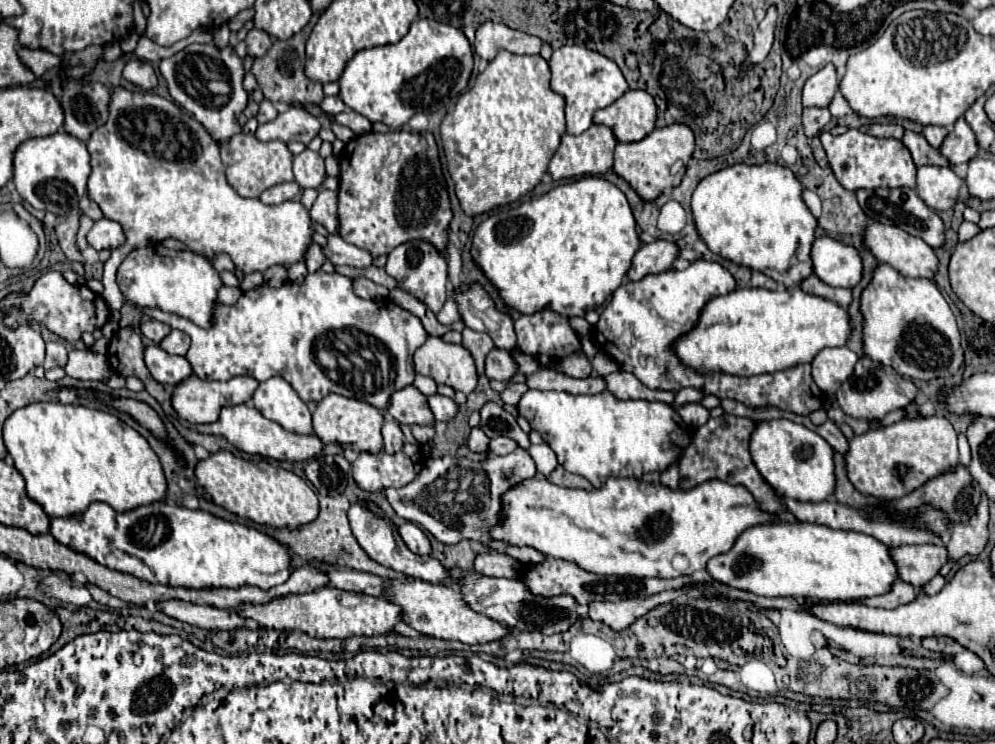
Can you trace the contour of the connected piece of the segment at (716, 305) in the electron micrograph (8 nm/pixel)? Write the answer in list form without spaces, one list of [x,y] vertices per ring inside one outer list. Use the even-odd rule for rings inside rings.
[[[798,286],[786,290],[738,288],[704,306],[698,326],[678,338],[676,354],[698,372],[722,370],[754,376],[812,362],[826,346],[846,346],[850,334],[850,314],[834,300],[808,294]]]

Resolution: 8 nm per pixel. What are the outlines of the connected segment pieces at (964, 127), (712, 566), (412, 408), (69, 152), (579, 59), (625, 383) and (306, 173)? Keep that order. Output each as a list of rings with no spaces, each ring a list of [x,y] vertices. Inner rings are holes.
[[[958,118],[954,124],[954,130],[944,138],[940,146],[940,154],[952,166],[956,166],[956,164],[970,162],[976,156],[976,152],[978,152],[978,144],[972,128],[966,124],[964,118]]]
[[[770,524],[744,530],[730,552],[714,556],[708,562],[708,572],[714,580],[738,590],[750,590],[756,596],[766,598],[816,598],[822,602],[856,602],[890,592],[890,586],[898,580],[898,568],[890,558],[890,546],[880,540],[852,530],[834,530],[822,524]]]
[[[406,386],[392,392],[390,404],[386,408],[400,424],[434,424],[434,416],[428,408],[428,402],[420,390]]]
[[[64,130],[22,142],[14,154],[14,184],[18,194],[36,210],[48,210],[64,216],[78,208],[80,198],[86,194],[86,182],[90,176],[90,154],[86,144]]]
[[[562,46],[554,50],[552,60],[548,62],[552,68],[550,88],[564,96],[566,100],[566,132],[582,134],[592,124],[592,114],[600,108],[616,102],[624,92],[628,92],[628,84],[620,72],[620,68],[606,56],[580,48],[580,46]]]
[[[618,370],[604,378],[608,390],[620,398],[620,400],[648,400],[648,402],[670,402],[674,398],[674,392],[662,392],[662,390],[650,390],[634,374]]]
[[[306,148],[302,154],[294,156],[294,178],[302,188],[320,188],[326,178],[324,158]]]

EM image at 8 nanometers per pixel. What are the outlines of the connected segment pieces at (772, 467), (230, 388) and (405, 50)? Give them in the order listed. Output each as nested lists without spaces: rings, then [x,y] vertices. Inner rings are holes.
[[[786,418],[762,420],[750,436],[750,456],[764,480],[776,492],[802,502],[822,502],[834,492],[832,454],[832,446],[818,432]]]
[[[192,374],[190,378],[186,378],[174,386],[172,406],[180,418],[184,418],[192,424],[212,424],[218,420],[222,406],[238,406],[238,404],[250,402],[256,388],[258,388],[258,382],[250,376],[236,376],[226,382],[204,382]]]
[[[420,18],[410,26],[410,32],[398,44],[386,44],[370,50],[360,50],[344,68],[338,84],[338,98],[352,108],[354,112],[366,116],[370,122],[384,122],[390,128],[404,126],[414,114],[434,114],[450,100],[458,98],[462,90],[468,86],[468,78],[472,74],[472,50],[468,38],[462,30],[452,28],[448,24],[440,24],[436,20]]]

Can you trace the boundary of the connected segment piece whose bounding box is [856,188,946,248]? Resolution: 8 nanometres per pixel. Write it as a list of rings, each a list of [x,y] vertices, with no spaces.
[[[878,188],[878,190],[858,190],[856,192],[858,202],[862,206],[862,210],[866,212],[866,216],[870,220],[878,220],[882,224],[890,224],[890,226],[900,226],[904,232],[922,238],[928,246],[932,248],[942,248],[946,244],[946,236],[944,236],[944,222],[938,216],[936,210],[928,208],[914,190],[910,188],[894,188],[894,190],[886,190],[886,188]]]

